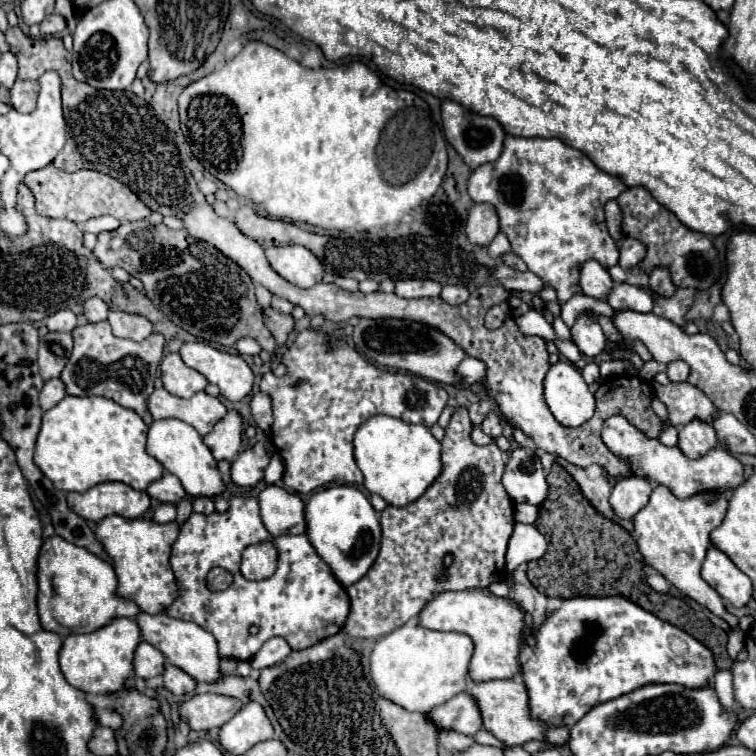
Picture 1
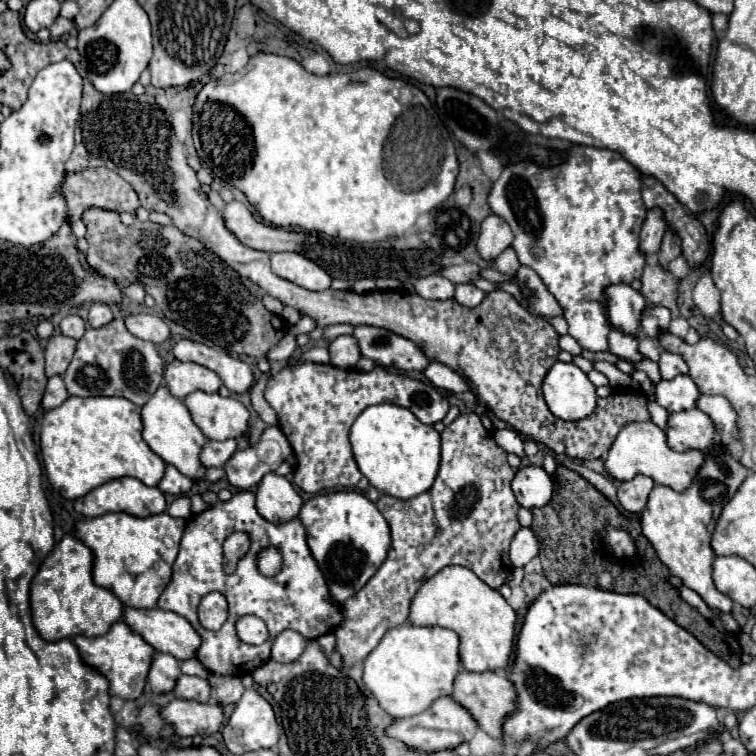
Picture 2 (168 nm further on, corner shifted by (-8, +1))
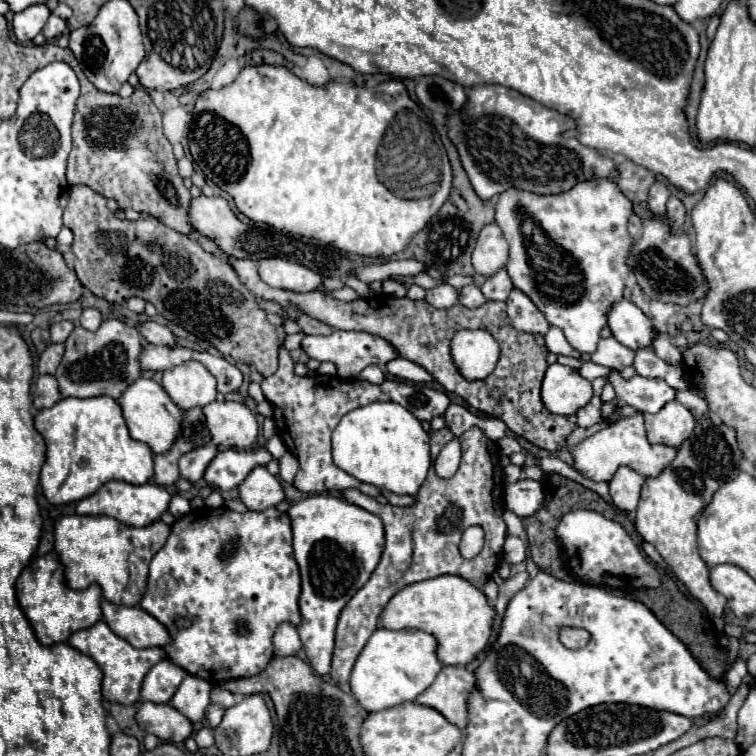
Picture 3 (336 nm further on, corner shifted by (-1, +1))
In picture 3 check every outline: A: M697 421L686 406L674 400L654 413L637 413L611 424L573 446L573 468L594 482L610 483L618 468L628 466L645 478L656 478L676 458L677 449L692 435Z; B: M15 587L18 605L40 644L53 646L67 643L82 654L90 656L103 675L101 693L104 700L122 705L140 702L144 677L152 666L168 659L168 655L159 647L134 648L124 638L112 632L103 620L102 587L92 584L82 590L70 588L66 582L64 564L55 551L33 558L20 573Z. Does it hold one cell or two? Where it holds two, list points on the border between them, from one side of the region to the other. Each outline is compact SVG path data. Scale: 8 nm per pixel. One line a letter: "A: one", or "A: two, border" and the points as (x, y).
A: two, border (642, 413), (647, 439), (652, 444), (663, 443), (676, 449)
B: two, border (102, 619), (88, 627), (74, 631), (66, 640), (67, 642)

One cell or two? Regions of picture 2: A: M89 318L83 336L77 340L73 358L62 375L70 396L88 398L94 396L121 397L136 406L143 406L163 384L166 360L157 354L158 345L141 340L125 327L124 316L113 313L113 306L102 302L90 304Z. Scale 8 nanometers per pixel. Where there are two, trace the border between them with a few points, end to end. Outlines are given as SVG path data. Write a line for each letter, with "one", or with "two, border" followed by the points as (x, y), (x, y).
A: two, border (116, 315), (105, 325), (99, 327), (87, 326)

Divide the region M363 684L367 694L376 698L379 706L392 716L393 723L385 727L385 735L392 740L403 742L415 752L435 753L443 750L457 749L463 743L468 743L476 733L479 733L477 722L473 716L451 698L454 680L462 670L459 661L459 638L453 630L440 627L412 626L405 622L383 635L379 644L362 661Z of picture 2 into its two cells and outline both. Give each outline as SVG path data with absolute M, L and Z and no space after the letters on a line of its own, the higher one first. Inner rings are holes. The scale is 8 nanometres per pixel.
M405 622L387 630L362 665L367 694L376 698L393 719L408 718L425 712L432 702L453 692L454 680L462 670L459 638L447 628L412 626Z
M449 695L432 702L431 706L421 714L393 719L393 723L389 723L384 732L387 737L403 742L415 752L435 753L457 749L461 744L468 743L476 733L479 733L479 729L473 716Z

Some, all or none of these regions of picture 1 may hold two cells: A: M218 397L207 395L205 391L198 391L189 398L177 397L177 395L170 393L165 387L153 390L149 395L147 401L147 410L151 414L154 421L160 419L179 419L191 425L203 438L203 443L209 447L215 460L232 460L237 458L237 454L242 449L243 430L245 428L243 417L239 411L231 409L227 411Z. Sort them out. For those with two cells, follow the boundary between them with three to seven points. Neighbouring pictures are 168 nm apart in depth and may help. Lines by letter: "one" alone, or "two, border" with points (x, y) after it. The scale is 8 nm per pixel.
A: two, border (227, 411), (214, 425), (202, 436)

